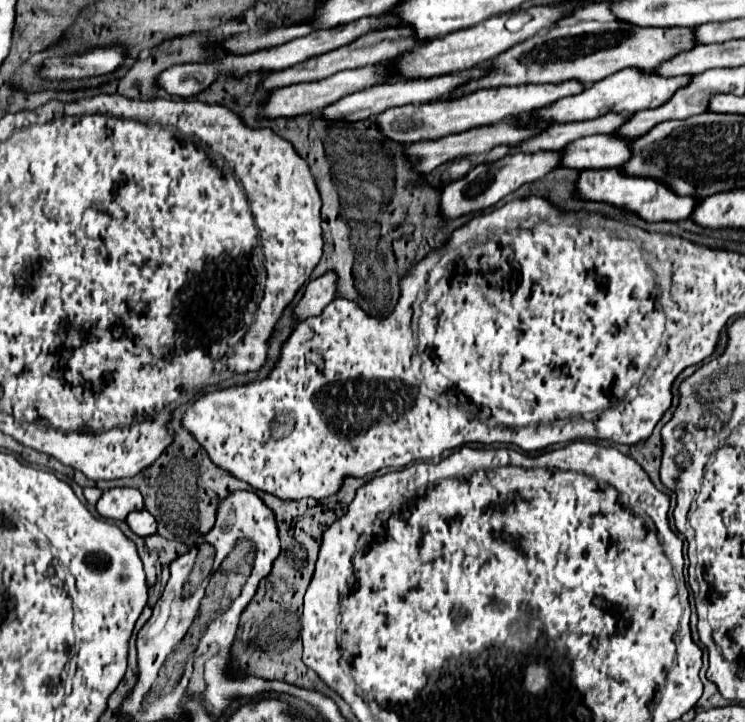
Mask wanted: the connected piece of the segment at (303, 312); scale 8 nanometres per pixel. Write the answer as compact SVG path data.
M333 272L323 274L317 280L311 280L307 284L305 296L301 298L301 302L295 308L295 314L299 320L305 320L309 316L321 314L321 310L335 298L337 294L337 276Z

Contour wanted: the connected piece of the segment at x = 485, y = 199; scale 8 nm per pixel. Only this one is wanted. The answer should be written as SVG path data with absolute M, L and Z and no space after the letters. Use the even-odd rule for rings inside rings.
M563 150L515 152L515 154L503 156L497 162L475 166L463 178L443 186L441 214L445 214L445 218L457 218L461 214L471 214L471 212L479 212L483 208L489 208L489 206L497 204L501 198L505 198L507 194L511 194L513 190L517 190L521 184L539 180L545 174L549 174L551 170L555 170L557 166L561 166L561 158L563 158Z

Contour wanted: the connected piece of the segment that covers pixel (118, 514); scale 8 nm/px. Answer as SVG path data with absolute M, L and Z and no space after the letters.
M111 488L103 492L97 502L97 512L103 518L125 520L125 516L133 510L143 508L143 496L137 488Z

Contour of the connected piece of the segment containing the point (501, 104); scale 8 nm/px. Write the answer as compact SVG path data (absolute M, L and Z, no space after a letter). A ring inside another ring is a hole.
M577 80L559 82L559 84L523 84L523 86L499 86L499 88L481 88L459 98L445 98L427 104L407 104L401 108L385 110L375 120L381 126L383 134L395 142L419 142L419 140L435 140L447 134L457 134L463 130L471 130L477 126L497 124L501 120L509 120L511 116L531 114L537 108L551 106L553 102L583 92L583 84Z

